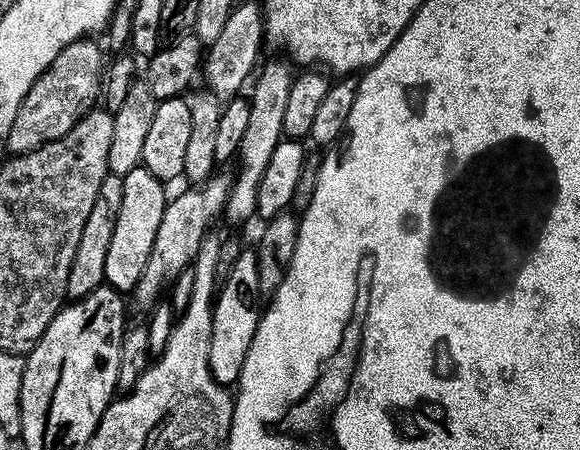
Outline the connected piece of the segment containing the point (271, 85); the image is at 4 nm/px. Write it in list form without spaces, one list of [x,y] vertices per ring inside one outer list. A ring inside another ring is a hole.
[[[274,57],[271,63],[263,62],[256,78],[253,80],[254,92],[248,95],[250,114],[248,129],[240,141],[236,162],[238,162],[238,175],[233,176],[234,184],[228,195],[224,219],[230,223],[246,223],[256,215],[256,193],[260,189],[260,177],[264,177],[264,169],[268,169],[268,160],[276,145],[281,143],[284,136],[284,112],[288,102],[288,89],[292,89],[295,72],[290,71],[291,64],[285,58]]]

